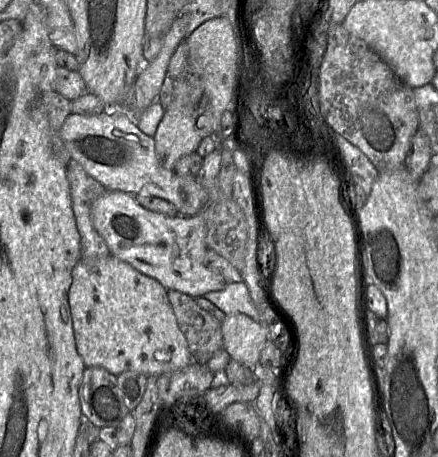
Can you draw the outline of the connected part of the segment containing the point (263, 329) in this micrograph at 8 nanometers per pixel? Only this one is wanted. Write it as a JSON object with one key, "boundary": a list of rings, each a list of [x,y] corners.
{"boundary":[[[238,313],[226,315],[222,322],[223,347],[232,359],[254,368],[269,340],[269,325]]]}

